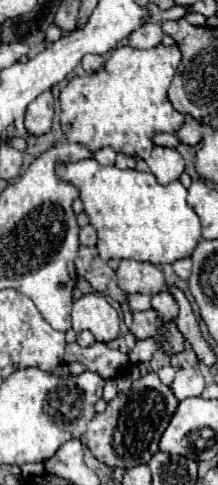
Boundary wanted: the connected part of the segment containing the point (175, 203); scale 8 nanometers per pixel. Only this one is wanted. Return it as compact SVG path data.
M95 159L59 165L57 175L79 189L85 213L99 235L99 255L105 261L133 259L153 265L175 263L189 257L201 239L199 217L187 205L187 189L179 181L159 185L153 173L135 169L121 171L115 165L103 167Z

